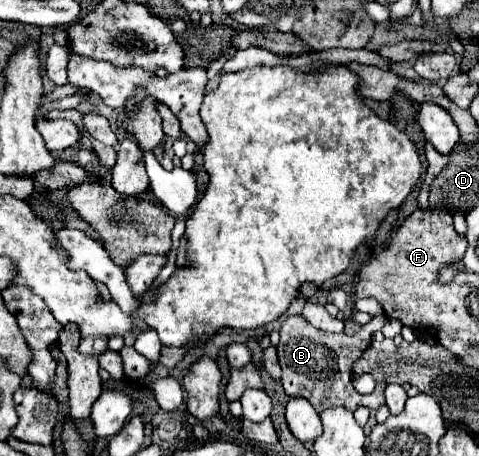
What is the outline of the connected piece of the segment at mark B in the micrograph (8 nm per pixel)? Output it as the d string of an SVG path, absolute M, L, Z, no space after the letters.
M291 315L281 325L281 341L277 345L277 359L283 369L283 389L289 397L303 397L307 399L317 413L323 413L327 407L345 407L355 411L357 407L365 405L365 397L353 389L351 369L353 363L361 357L361 353L369 347L371 337L375 331L387 323L385 315L373 317L367 325L363 325L363 333L355 333L353 337L345 333L325 333L315 329L307 319L301 315Z

